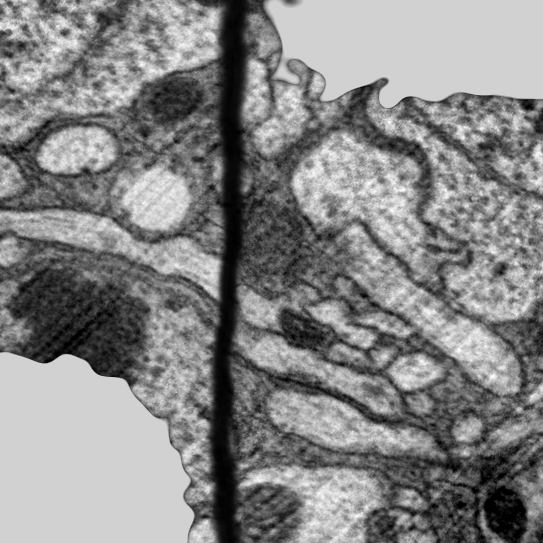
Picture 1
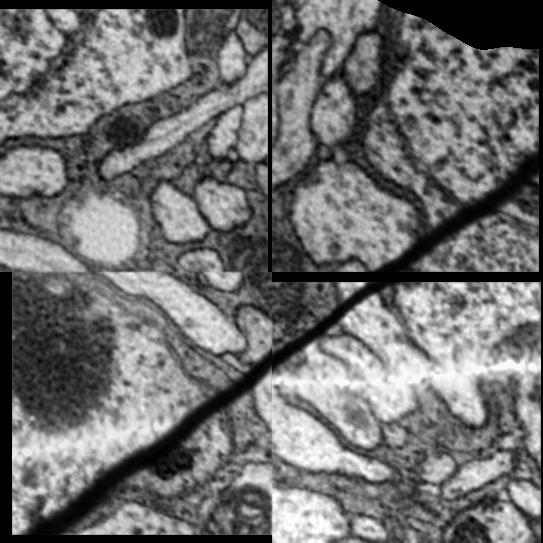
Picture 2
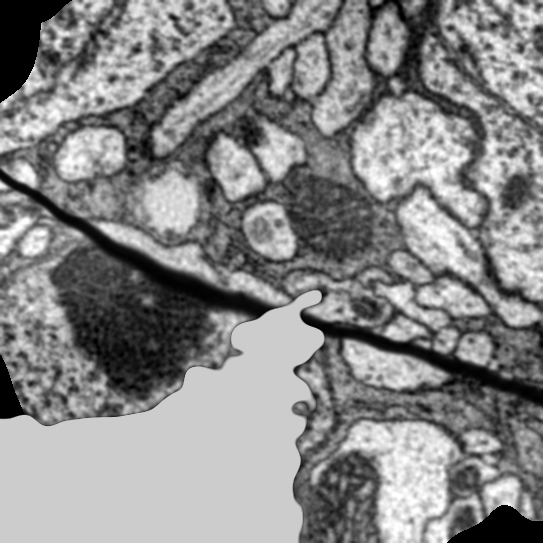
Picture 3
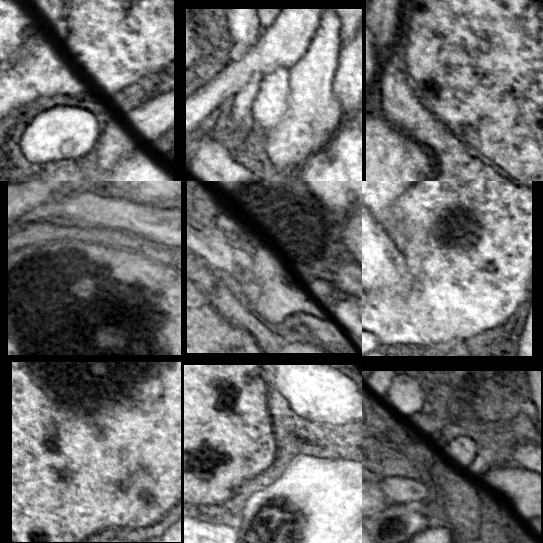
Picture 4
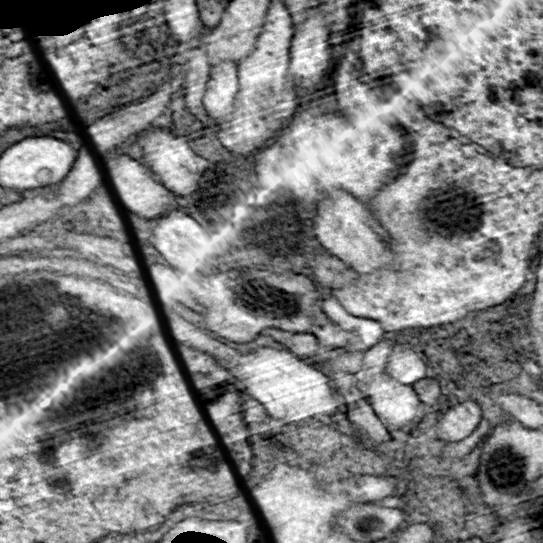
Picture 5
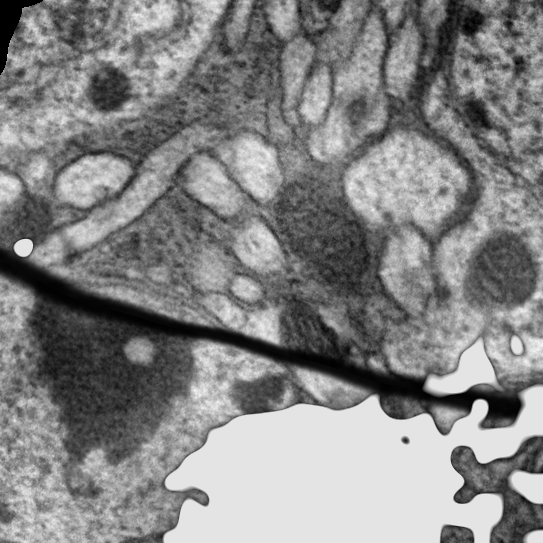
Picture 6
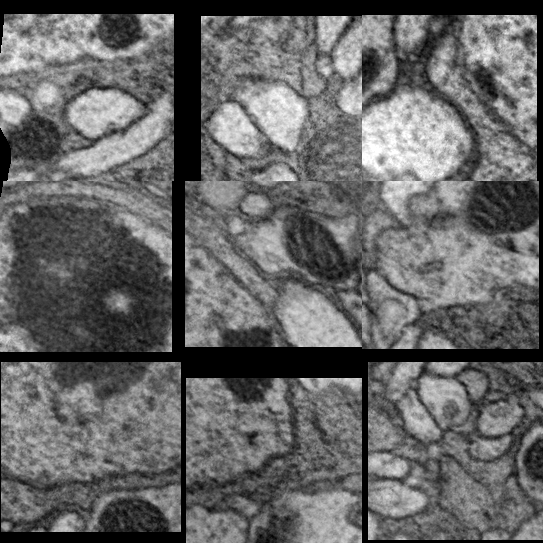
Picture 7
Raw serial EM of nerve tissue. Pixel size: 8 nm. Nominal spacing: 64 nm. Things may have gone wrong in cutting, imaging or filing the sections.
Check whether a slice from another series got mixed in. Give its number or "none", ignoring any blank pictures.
none

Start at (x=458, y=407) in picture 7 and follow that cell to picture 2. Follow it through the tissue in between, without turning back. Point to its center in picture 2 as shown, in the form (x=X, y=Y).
(x=352, y=418)

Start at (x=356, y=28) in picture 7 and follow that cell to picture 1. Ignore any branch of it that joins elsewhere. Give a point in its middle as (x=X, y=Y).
(x=249, y=102)

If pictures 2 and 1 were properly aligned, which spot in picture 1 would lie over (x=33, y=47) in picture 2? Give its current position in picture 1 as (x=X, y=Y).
(x=63, y=27)

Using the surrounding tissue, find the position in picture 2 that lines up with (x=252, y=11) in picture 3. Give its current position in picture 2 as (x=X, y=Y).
(x=206, y=64)

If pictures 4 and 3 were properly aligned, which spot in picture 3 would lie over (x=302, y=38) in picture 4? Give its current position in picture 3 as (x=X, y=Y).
(x=332, y=0)

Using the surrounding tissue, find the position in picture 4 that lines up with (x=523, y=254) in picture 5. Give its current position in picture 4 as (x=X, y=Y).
(x=519, y=277)

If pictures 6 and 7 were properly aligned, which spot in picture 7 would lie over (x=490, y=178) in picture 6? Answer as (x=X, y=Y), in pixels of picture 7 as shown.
(x=494, y=144)

